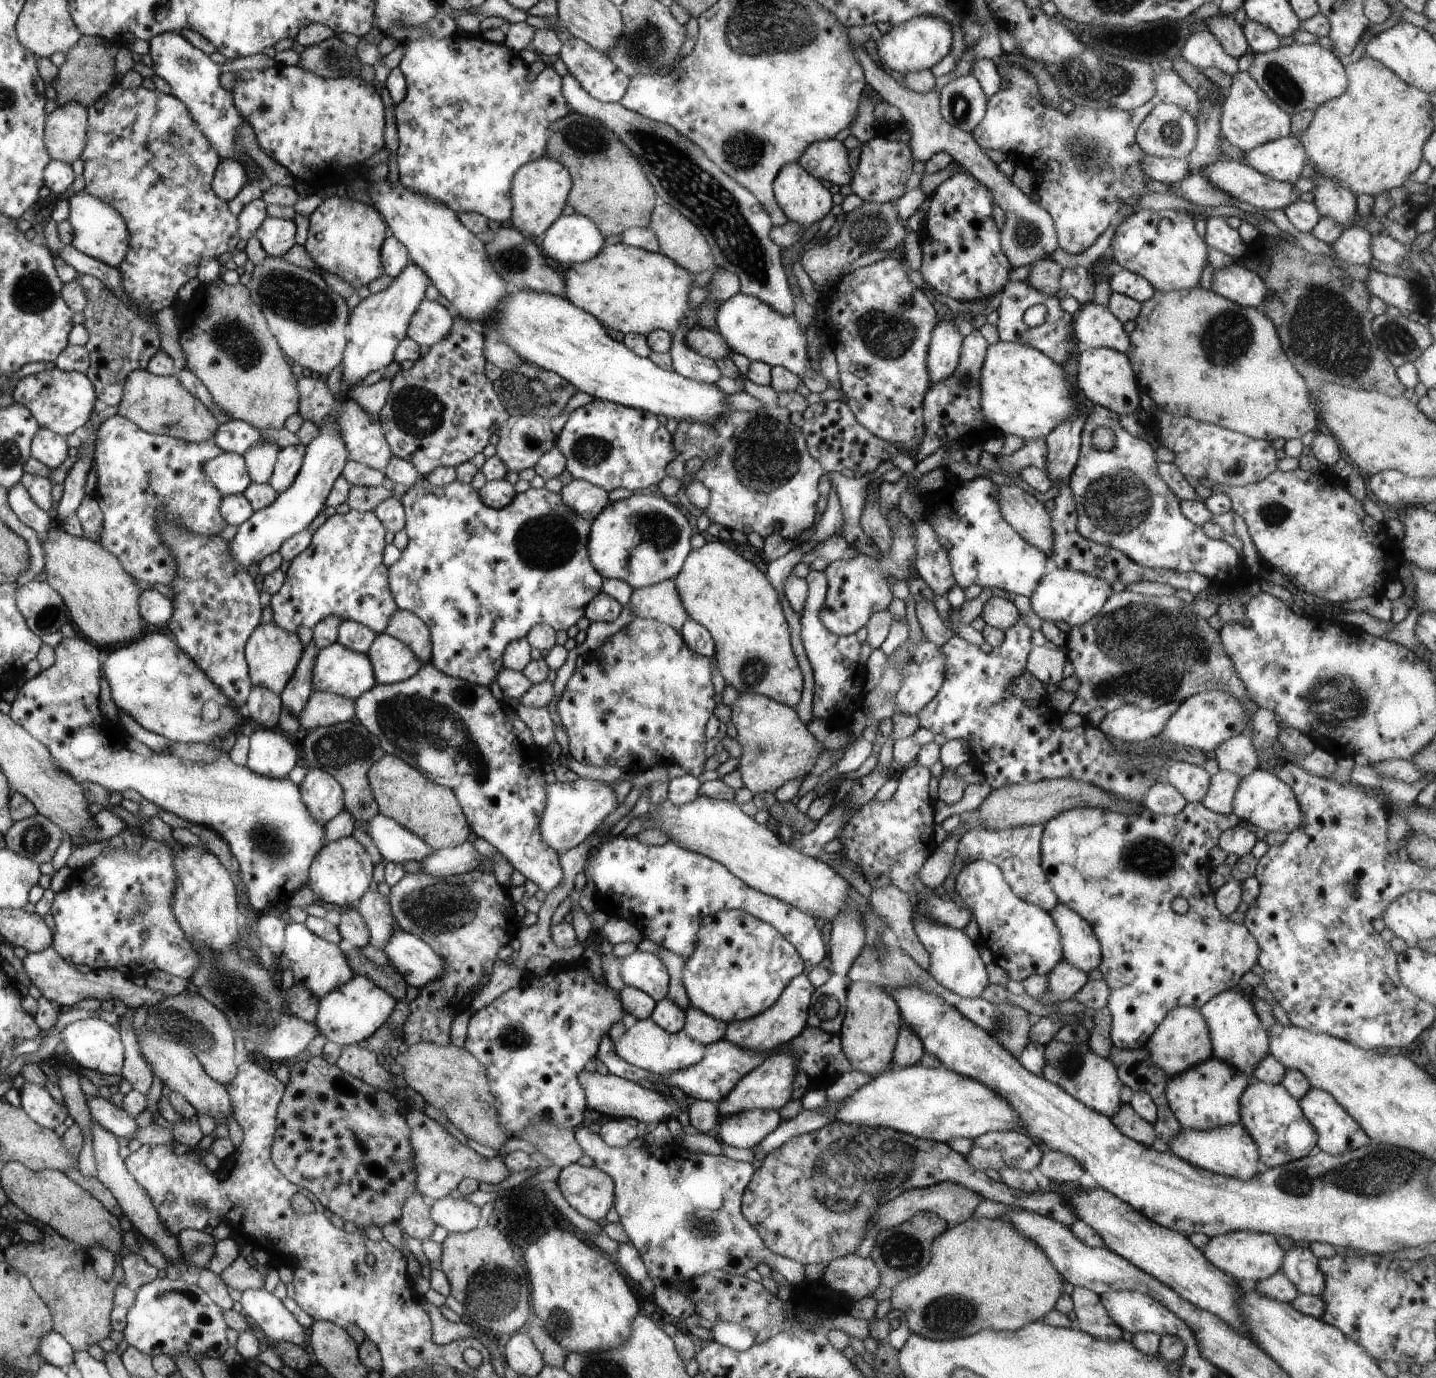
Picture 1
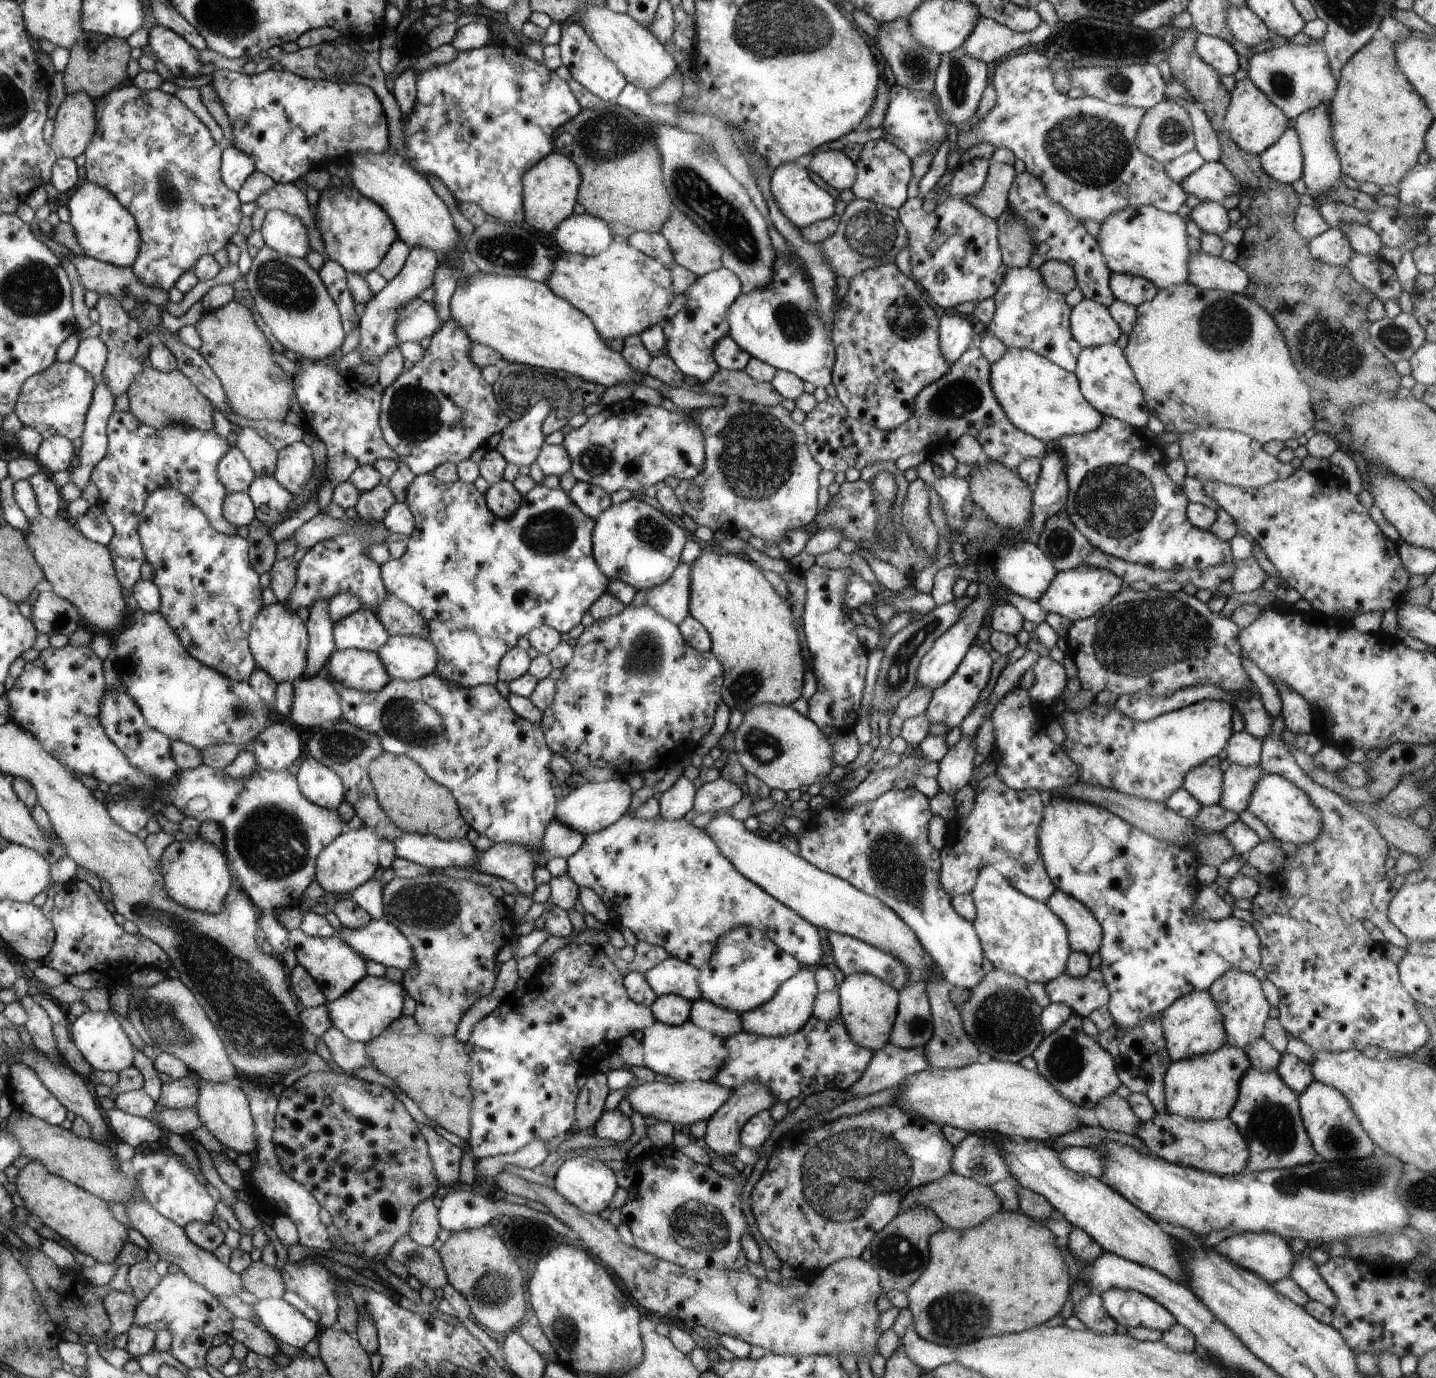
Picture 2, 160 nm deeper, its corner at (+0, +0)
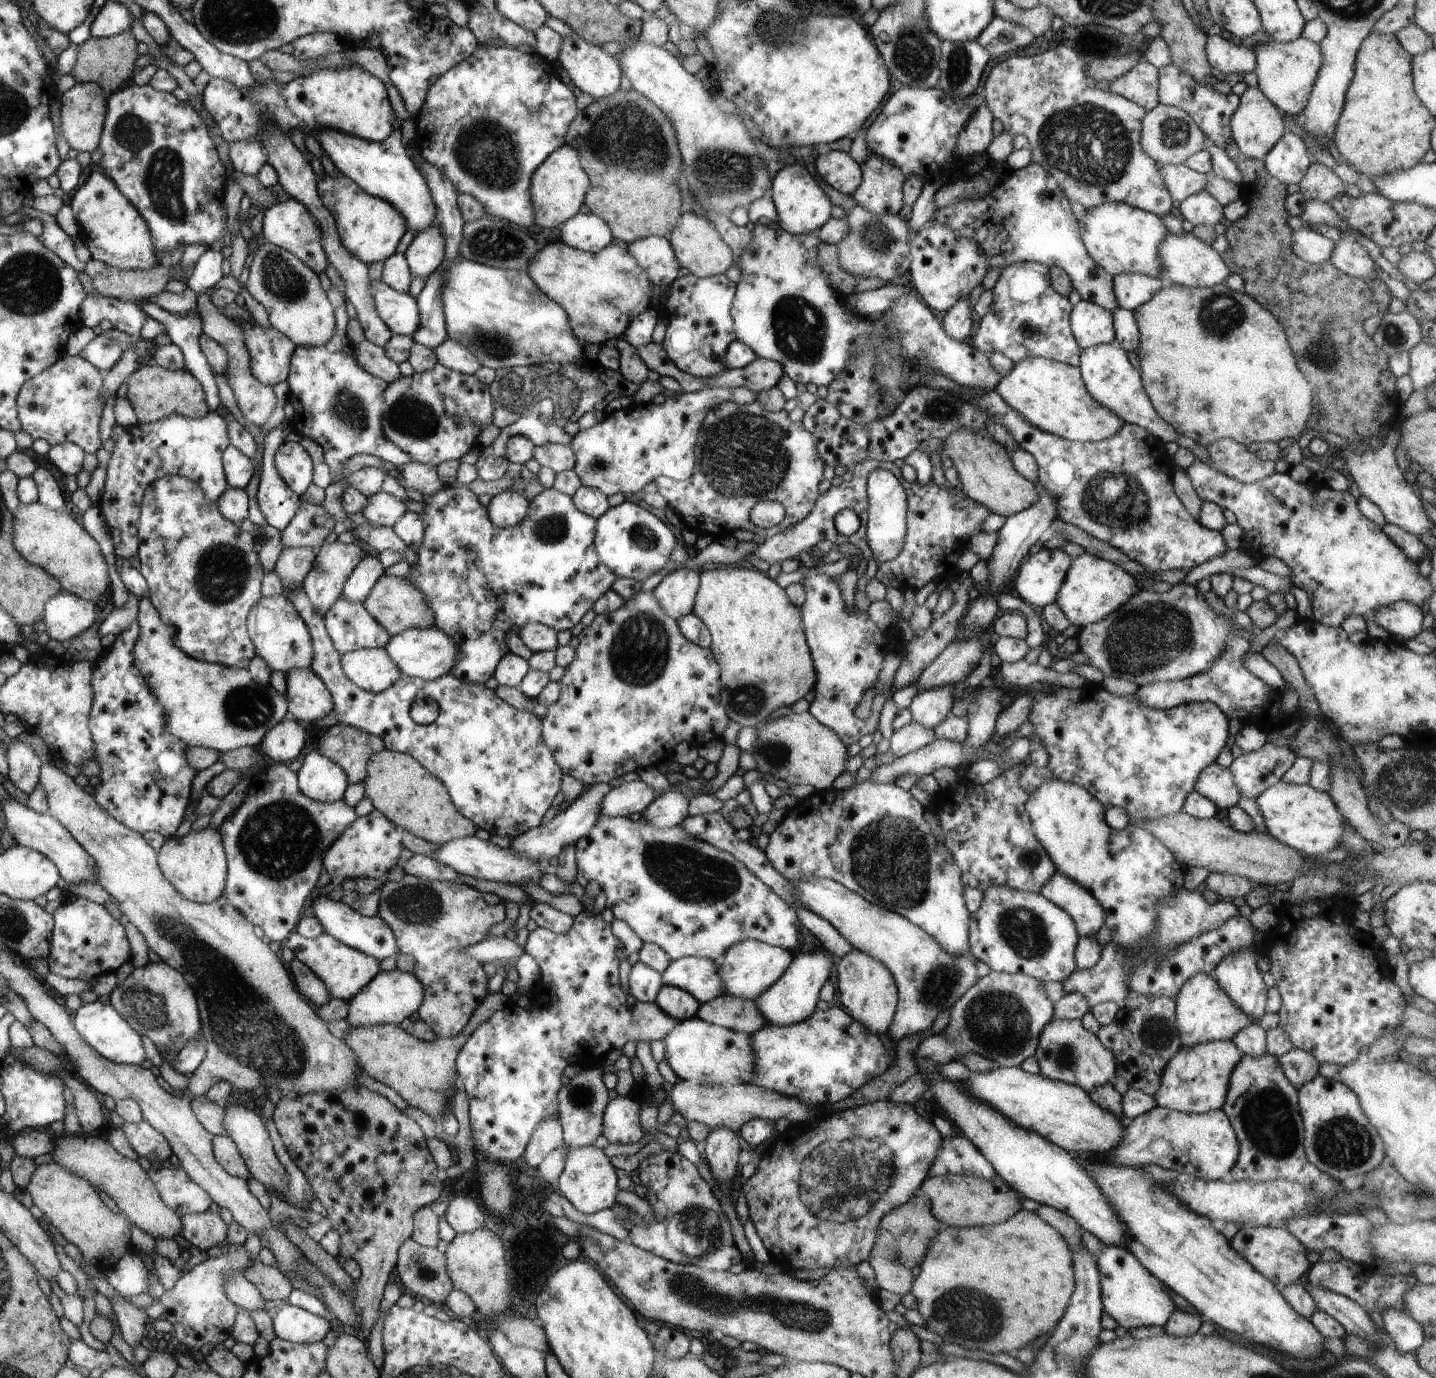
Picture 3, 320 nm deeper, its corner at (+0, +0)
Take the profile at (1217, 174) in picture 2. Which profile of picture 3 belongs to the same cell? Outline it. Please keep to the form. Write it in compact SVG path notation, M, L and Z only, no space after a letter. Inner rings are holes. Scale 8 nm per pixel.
M1157 163L1163 176L1163 183L1174 202L1182 202L1190 195L1205 191L1206 182L1210 175L1199 173L1186 165Z

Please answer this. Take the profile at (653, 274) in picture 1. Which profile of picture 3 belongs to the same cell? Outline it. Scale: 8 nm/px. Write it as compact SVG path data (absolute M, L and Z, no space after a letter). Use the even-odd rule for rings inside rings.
M564 241L552 242L546 244L542 250L540 249L536 252L535 257L529 260L527 266L527 272L530 275L530 278L533 280L534 284L537 284L537 287L541 289L546 296L550 297L550 300L557 301L559 305L562 305L565 311L569 315L570 322L572 324L572 329L574 334L578 337L578 340L581 340L585 345L587 344L598 344L604 345L609 342L609 340L622 340L625 330L629 327L629 324L634 320L634 318L640 316L648 307L653 307L656 302L655 299L655 289L653 284L649 281L649 275L645 269L641 268L641 265L637 264L637 259L633 253L628 254L628 251L614 246L610 243L608 247L602 249L600 252L591 253L586 252L582 249L572 248L570 245L567 245Z

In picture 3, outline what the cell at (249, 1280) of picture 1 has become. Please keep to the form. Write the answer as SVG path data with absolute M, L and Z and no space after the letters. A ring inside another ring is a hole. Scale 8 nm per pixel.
M259 1260L253 1262L245 1277L256 1285L266 1300L287 1300L294 1285L285 1272L277 1267L264 1265Z

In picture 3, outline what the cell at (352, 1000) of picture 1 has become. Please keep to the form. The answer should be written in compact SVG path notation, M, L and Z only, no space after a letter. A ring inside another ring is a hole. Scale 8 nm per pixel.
M398 968L382 971L366 987L362 988L349 1002L349 1015L346 1020L350 1027L374 1025L399 1025L408 1021L409 1016L422 1008L426 988L414 973L402 972Z

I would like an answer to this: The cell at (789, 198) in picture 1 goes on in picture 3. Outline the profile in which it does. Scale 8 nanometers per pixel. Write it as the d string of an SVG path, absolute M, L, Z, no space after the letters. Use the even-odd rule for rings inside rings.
M794 163L782 168L773 177L770 192L778 215L777 223L790 234L803 235L817 231L831 217L832 203L805 165Z

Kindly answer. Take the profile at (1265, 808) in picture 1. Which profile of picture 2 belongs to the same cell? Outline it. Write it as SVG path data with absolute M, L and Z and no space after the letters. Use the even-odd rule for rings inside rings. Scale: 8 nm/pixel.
M1273 773L1264 774L1256 782L1256 788L1252 788L1252 796L1248 802L1248 810L1259 818L1282 844L1310 844L1316 840L1316 836L1322 834L1322 814L1310 802L1306 792L1300 790L1294 782Z

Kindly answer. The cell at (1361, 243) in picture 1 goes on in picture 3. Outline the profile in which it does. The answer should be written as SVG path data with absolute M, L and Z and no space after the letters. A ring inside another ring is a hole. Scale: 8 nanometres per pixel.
M1310 227L1296 229L1291 234L1291 251L1306 262L1316 264L1329 260L1335 242Z

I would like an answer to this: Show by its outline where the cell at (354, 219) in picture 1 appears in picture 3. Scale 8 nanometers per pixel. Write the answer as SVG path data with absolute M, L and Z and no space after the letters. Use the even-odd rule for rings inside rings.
M340 171L334 172L334 174L324 172L321 176L317 177L316 188L322 204L333 214L342 244L353 255L356 255L363 263L369 266L373 262L386 260L396 253L396 247L408 229L406 216L398 208L391 205L388 201L370 196L365 189L358 186L356 182L350 180L349 176Z

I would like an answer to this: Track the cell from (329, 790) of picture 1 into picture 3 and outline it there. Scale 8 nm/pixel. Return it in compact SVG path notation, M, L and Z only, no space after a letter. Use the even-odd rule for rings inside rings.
M311 750L302 758L297 779L306 796L327 803L344 798L350 783L345 769L319 750Z

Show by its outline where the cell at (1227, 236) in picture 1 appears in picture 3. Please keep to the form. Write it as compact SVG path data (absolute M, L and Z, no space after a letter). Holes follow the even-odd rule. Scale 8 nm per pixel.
M1206 191L1186 197L1178 206L1180 214L1196 225L1215 226L1223 217L1223 206Z

